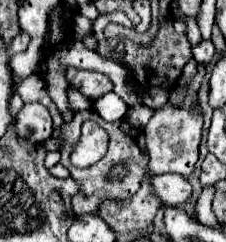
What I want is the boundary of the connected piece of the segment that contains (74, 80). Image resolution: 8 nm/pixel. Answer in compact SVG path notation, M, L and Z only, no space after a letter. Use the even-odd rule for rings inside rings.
M68 68L68 82L74 84L88 100L96 100L112 90L112 82L108 76L82 68Z

